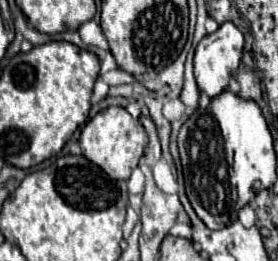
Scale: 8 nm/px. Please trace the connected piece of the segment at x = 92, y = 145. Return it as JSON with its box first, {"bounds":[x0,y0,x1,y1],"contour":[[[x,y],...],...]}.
{"bounds":[79,106,147,180],"contour":[[[109,106],[107,110],[101,110],[95,114],[81,130],[79,136],[81,152],[87,160],[95,162],[103,172],[107,172],[115,180],[129,180],[133,168],[137,166],[139,158],[143,156],[143,150],[147,146],[147,132],[141,126],[137,118],[133,118],[125,108],[121,106]]]}

